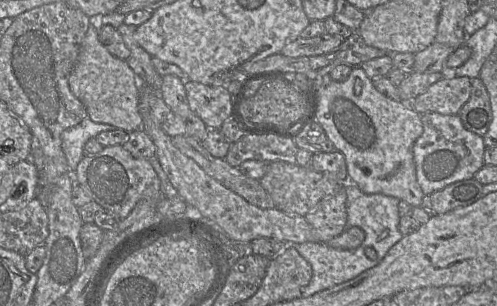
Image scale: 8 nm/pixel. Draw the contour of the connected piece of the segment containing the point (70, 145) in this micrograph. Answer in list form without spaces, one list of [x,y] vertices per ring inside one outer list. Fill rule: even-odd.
[[[86,117],[78,125],[62,132],[62,149],[73,176],[79,162],[84,157],[84,146],[87,141],[94,139],[101,132],[115,130],[116,128],[112,125],[95,123]]]

